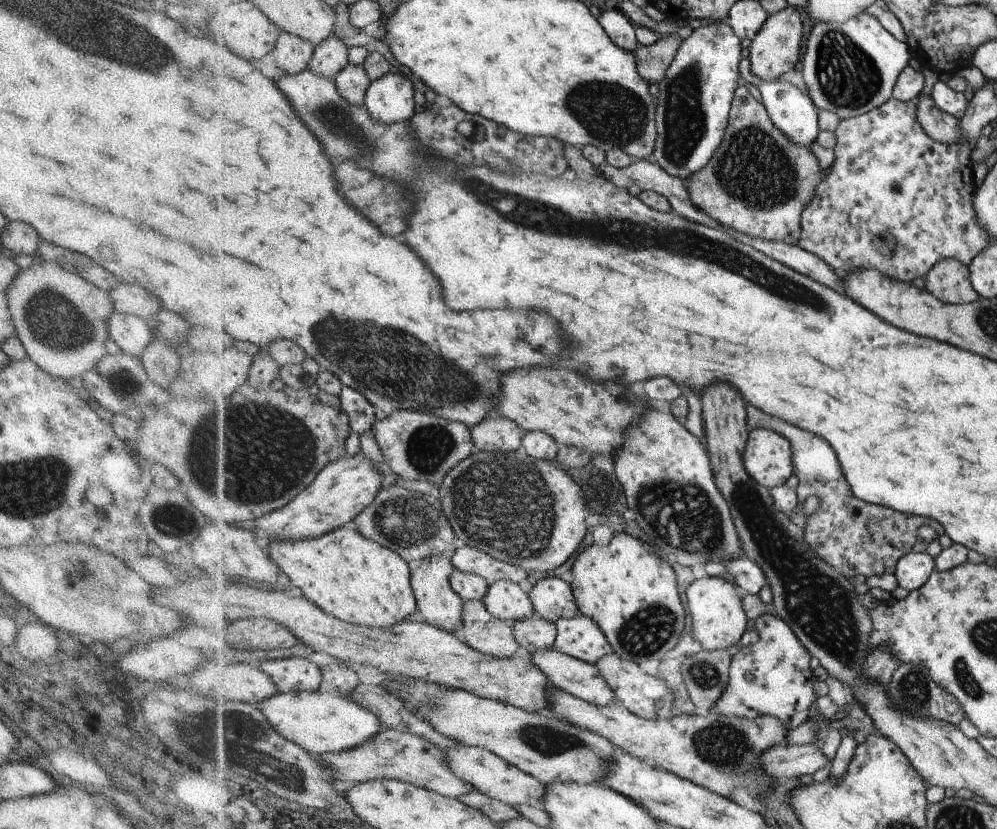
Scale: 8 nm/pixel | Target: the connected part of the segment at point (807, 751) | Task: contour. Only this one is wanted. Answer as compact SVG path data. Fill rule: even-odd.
M814 742L793 746L772 745L760 756L760 768L764 770L764 776L772 780L814 774L816 770L824 768L828 762L830 760L816 748Z

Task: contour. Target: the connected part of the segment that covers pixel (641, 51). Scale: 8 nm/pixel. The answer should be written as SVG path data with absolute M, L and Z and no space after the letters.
M677 33L659 36L658 40L649 46L640 45L635 50L639 60L639 72L650 84L659 83L674 60L682 38Z

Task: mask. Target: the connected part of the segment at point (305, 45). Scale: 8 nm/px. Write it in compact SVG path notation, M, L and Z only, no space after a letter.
M283 31L279 45L273 52L277 66L287 74L300 74L308 70L317 49L314 42Z

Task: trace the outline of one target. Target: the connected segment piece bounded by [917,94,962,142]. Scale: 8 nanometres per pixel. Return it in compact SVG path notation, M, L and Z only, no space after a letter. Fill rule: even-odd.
M920 94L917 100L919 101L919 121L924 130L936 139L936 142L958 142L958 140L962 140L959 119L938 110L934 106L931 95Z

